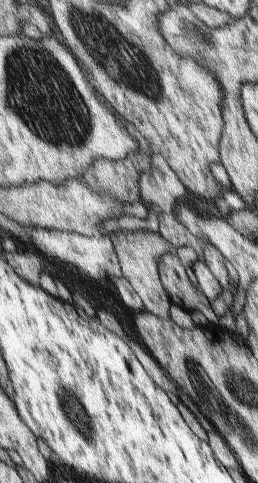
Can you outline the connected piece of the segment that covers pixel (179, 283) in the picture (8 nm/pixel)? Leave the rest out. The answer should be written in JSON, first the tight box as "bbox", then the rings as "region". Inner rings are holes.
{"bbox":[158,253,218,324],"region":[[[164,253],[158,261],[158,274],[165,293],[171,304],[189,312],[201,312],[208,324],[218,324],[210,300],[195,287],[188,278],[185,266],[174,253]]]}

